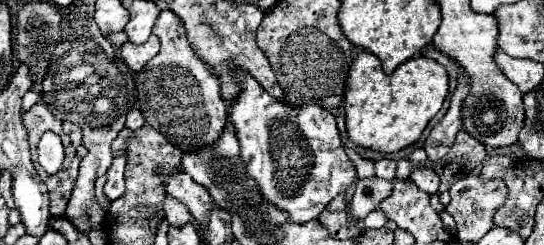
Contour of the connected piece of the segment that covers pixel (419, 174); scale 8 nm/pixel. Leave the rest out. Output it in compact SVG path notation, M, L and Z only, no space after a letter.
M414 169L412 173L412 181L426 193L436 195L438 193L438 175L432 169Z

